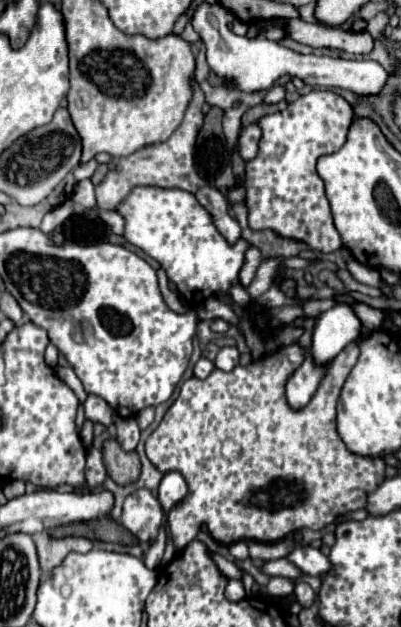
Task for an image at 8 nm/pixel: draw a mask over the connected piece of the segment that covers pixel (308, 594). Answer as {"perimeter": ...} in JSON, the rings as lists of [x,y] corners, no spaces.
{"perimeter":[[[298,581],[298,583],[296,583],[294,595],[296,595],[296,601],[298,601],[302,607],[310,607],[310,605],[314,603],[314,599],[316,599],[312,587],[310,587],[308,583],[304,583],[304,581]]]}

